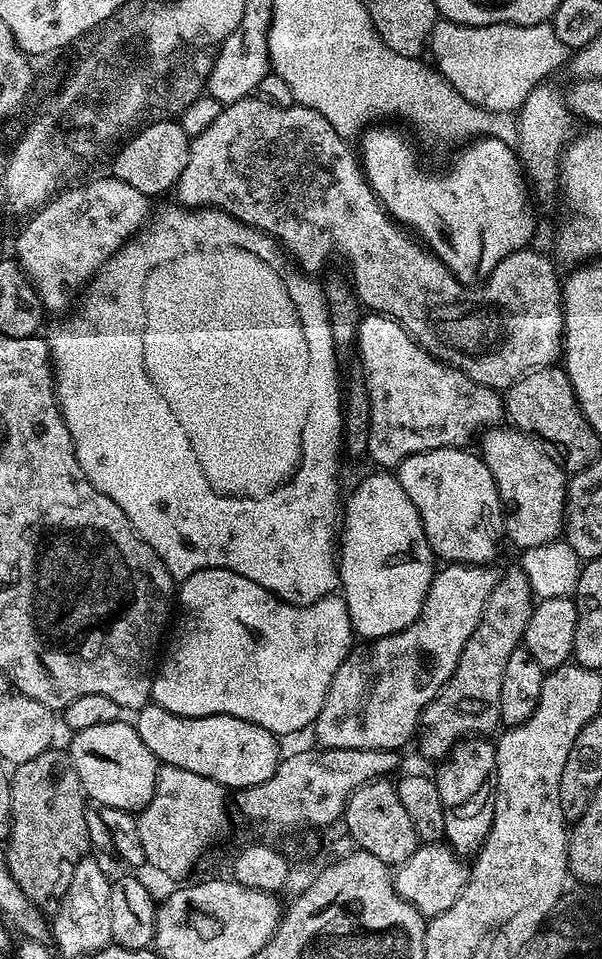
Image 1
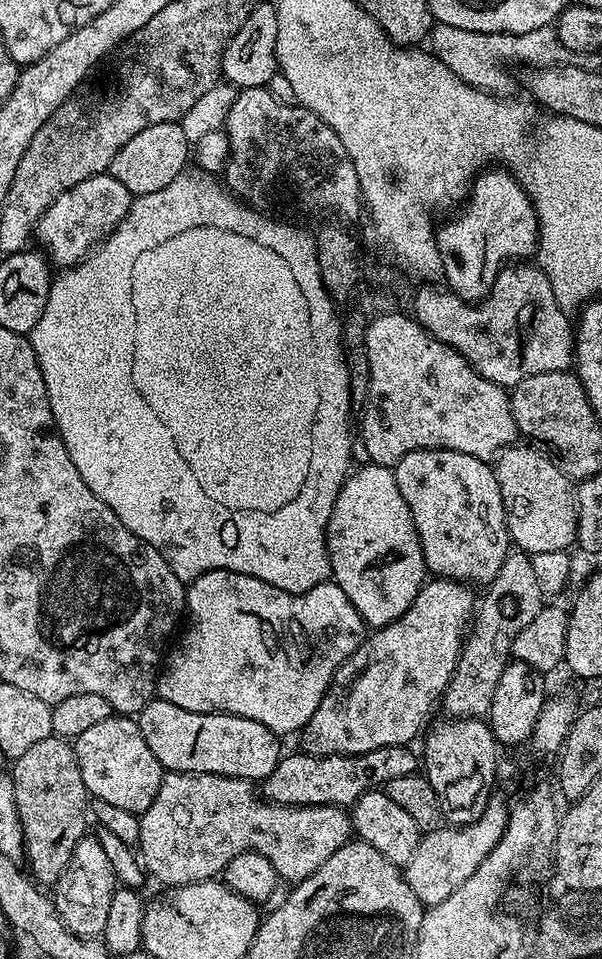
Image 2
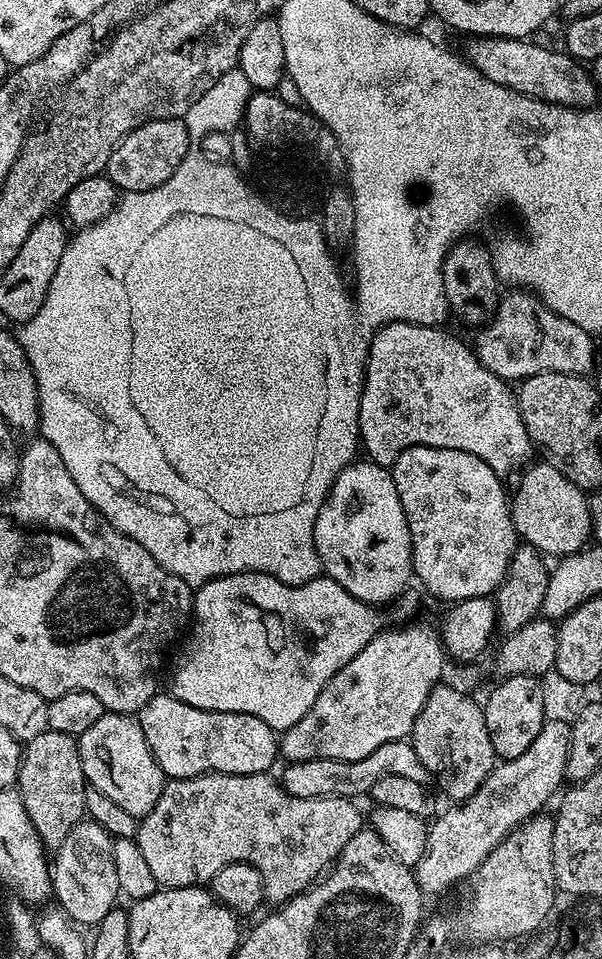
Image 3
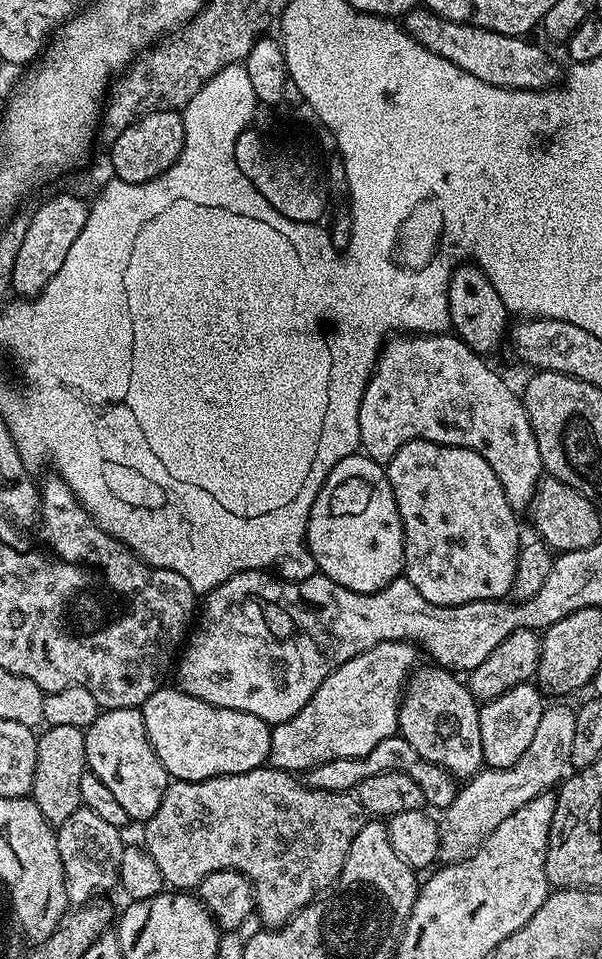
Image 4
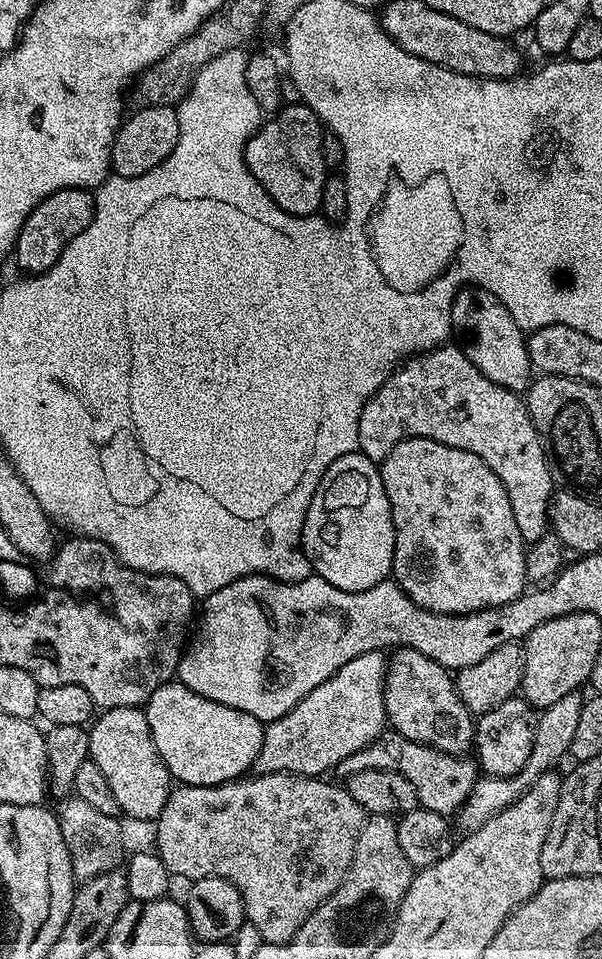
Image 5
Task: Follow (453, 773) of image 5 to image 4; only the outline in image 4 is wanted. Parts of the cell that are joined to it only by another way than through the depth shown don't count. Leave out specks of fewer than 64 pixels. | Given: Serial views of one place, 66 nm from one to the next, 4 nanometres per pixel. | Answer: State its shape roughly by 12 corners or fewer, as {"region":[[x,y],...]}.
{"region":[[399,734],[365,756],[308,769],[318,790],[351,793],[370,774],[410,774],[425,805],[454,802],[458,781]]}

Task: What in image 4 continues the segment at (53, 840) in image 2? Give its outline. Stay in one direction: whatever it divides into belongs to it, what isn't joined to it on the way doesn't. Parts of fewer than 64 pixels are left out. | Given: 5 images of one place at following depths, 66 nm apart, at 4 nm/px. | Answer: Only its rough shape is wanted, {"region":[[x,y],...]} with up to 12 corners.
{"region":[[50,724],[36,737],[30,798],[53,826],[82,807],[84,733]]}

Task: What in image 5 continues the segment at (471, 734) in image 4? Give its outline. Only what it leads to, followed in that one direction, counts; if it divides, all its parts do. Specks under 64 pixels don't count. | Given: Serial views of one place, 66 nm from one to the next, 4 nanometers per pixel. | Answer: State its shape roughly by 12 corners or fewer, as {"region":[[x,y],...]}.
{"region":[[413,648],[384,675],[391,731],[446,754],[474,748],[453,673]]}

